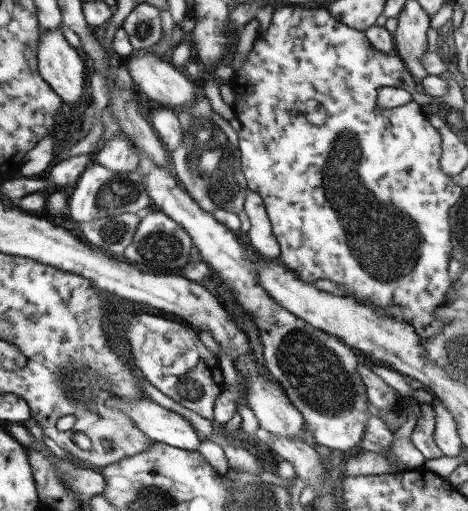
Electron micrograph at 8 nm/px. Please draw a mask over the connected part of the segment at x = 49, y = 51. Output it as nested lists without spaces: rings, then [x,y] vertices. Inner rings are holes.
[[[41,29],[38,32],[38,48],[36,48],[37,71],[48,87],[56,93],[62,102],[77,105],[84,100],[84,64],[80,50],[74,49],[64,39],[59,29]]]

